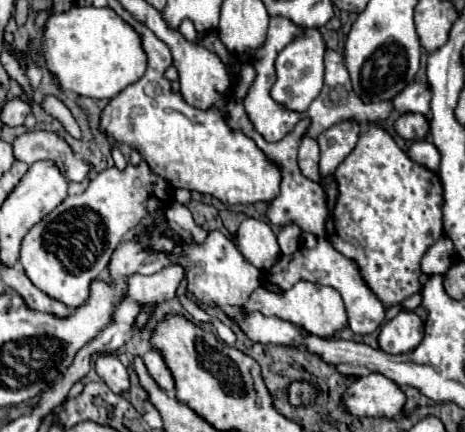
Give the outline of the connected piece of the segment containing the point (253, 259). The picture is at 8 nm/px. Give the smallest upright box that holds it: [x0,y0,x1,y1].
[237,219,279,269]

